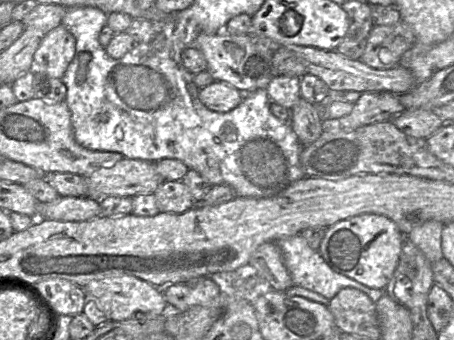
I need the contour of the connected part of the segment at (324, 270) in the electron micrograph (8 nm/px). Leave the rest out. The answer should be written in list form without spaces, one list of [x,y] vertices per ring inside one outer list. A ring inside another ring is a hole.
[[[302,234],[282,239],[276,243],[281,249],[286,267],[293,281],[293,286],[285,291],[289,297],[301,297],[314,303],[328,306],[331,299],[344,288],[354,288],[363,292],[376,305],[385,294],[385,290],[371,289],[361,283],[333,271],[321,257],[320,253],[312,249]]]

